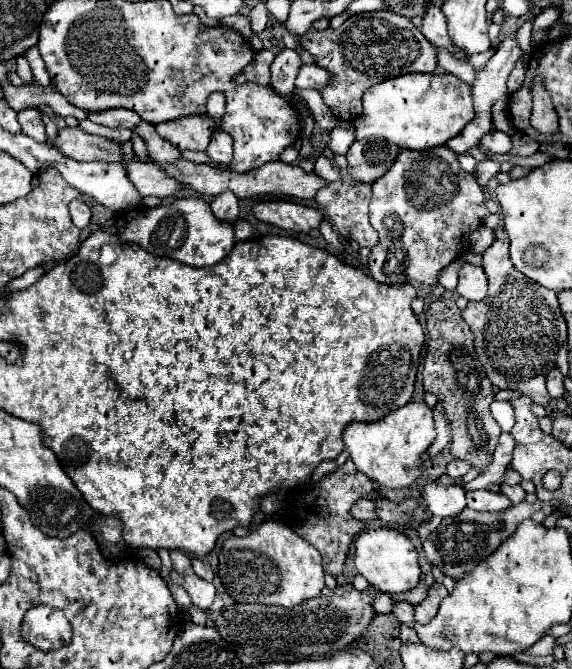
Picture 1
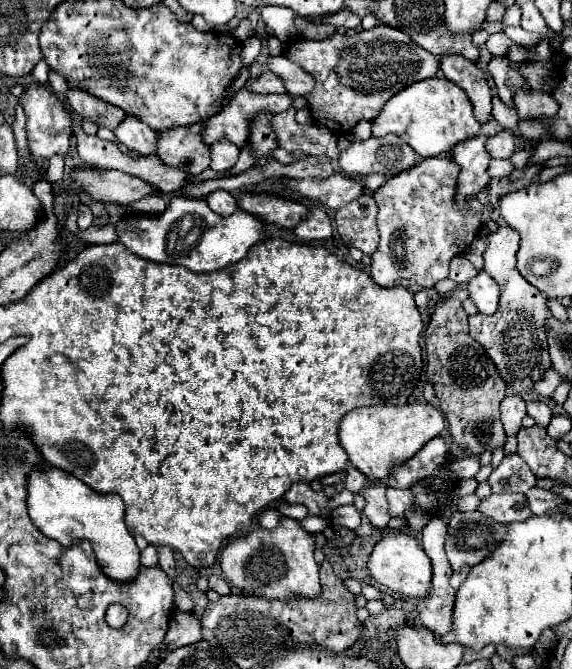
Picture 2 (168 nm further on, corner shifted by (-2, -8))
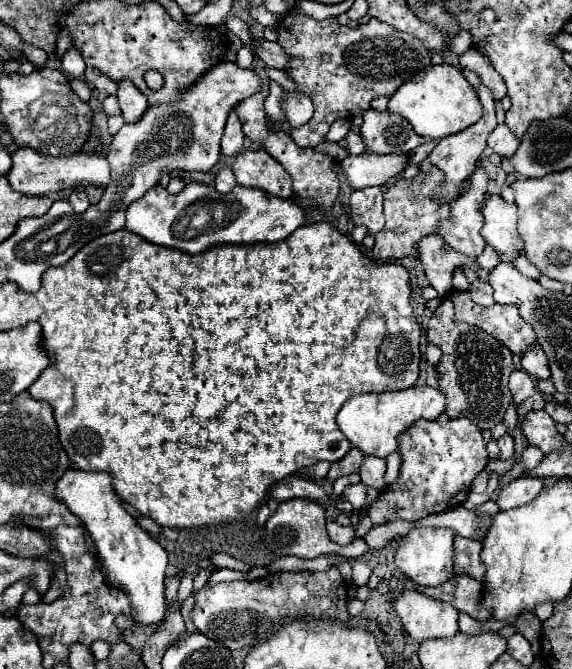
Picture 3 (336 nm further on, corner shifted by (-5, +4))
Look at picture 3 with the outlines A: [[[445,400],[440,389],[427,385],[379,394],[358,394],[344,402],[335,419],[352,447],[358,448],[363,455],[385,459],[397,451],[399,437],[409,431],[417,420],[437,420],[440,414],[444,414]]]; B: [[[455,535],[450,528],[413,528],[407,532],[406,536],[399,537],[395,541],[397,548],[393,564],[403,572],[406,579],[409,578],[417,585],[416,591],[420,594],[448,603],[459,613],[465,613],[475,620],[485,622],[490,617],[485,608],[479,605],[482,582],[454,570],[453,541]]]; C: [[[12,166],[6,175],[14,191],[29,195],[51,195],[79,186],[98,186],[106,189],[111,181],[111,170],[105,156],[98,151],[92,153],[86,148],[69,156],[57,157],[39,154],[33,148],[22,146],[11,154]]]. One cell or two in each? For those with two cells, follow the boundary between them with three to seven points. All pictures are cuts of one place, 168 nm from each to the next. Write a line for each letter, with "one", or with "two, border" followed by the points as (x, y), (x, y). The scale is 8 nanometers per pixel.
A: one
B: two, border (456, 572), (438, 585), (417, 585)
C: one

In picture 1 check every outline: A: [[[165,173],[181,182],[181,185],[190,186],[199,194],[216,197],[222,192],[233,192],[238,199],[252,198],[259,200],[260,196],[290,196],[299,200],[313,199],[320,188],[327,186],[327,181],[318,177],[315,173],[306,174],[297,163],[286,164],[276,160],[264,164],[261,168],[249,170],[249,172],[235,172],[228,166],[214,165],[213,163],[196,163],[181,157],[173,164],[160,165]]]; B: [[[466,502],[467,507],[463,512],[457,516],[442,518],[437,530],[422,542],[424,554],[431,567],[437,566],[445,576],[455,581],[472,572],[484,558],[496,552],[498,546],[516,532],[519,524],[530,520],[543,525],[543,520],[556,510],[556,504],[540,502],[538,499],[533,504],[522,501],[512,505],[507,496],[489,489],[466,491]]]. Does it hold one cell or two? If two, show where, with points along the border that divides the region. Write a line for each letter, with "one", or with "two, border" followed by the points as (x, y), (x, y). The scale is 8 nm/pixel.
A: one
B: two, border (511, 505), (499, 511), (479, 511), (467, 507)

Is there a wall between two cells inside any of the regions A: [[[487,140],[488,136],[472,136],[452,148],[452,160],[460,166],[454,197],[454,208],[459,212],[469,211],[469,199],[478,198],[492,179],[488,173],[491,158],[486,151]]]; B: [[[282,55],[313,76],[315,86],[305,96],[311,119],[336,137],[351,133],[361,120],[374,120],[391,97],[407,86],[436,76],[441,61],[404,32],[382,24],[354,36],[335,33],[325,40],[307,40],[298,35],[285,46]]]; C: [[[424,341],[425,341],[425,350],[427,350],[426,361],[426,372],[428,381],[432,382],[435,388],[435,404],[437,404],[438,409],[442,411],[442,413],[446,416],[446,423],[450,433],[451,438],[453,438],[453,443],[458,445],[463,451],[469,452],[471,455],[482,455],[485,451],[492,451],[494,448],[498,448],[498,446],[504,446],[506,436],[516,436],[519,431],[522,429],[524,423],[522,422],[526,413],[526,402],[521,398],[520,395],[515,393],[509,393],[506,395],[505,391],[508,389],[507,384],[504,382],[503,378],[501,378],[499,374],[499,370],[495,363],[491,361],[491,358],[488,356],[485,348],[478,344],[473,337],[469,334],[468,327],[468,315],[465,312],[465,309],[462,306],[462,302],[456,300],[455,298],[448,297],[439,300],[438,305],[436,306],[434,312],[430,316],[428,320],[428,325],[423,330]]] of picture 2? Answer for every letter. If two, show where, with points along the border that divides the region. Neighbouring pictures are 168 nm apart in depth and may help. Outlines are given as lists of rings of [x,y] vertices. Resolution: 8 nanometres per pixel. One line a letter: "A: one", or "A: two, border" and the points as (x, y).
A: one
B: one
C: two, border (505, 394), (499, 403), (499, 418), (506, 435)

